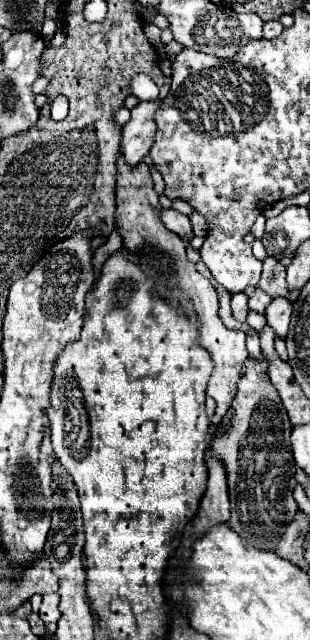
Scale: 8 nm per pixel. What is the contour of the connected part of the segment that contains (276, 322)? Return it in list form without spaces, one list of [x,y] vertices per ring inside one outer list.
[[[273,298],[265,310],[265,318],[267,324],[277,332],[277,336],[285,338],[291,320],[291,302],[287,298]]]

